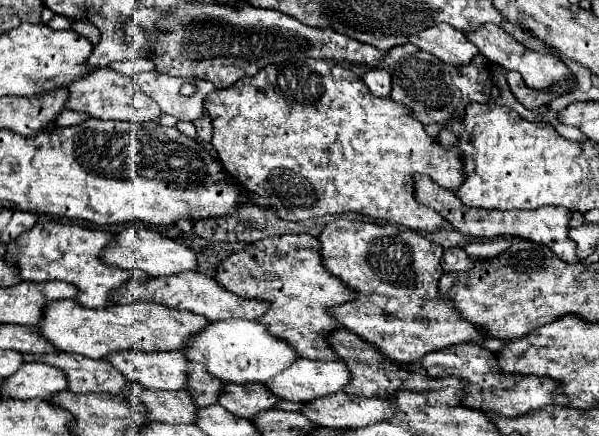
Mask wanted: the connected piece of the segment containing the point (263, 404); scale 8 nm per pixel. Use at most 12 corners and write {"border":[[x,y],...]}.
{"border":[[225,383],[219,405],[251,419],[279,399],[261,383]]}

